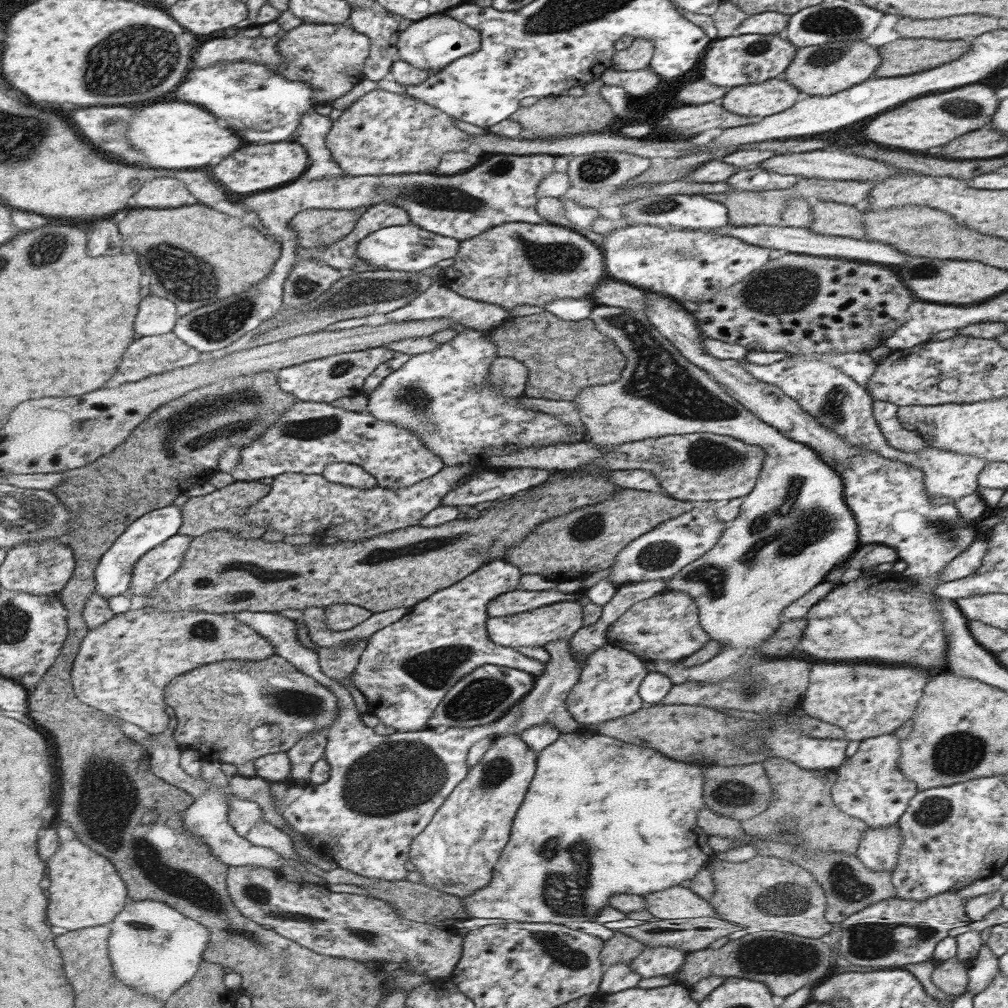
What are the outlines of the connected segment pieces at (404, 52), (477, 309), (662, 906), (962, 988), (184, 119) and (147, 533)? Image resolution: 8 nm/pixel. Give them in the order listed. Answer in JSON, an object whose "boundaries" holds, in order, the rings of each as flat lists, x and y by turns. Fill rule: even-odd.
{"boundaries":[[[445,14,426,17,401,30,397,42,399,58,413,67,438,72,453,64,460,57,478,52,481,48,481,34,472,26,450,18]],[[434,284,430,290,426,290,426,294,438,294,440,297,430,296,418,296,414,298,410,304,406,304,398,310,387,312,386,318,391,322,398,323,402,321,413,321,413,320,426,320,436,318,452,318,455,323,466,326,469,329,476,329,478,331,486,331,494,329,505,324,506,320,510,319,508,310,498,306,497,304,490,304,489,302,482,302,478,300,472,300,472,298,466,298,461,294,456,294,449,287,438,286]],[[680,885,656,892,644,897,646,909,654,919,672,920,672,918,719,918,716,909,709,900,701,898,688,888]],[[944,960,935,962,934,971,930,976,942,992,959,997,966,991,969,983,966,972,966,966,962,966,958,960]],[[160,102,144,106,136,112,128,138,132,146,146,154,142,160,150,164,150,168,166,168,166,170,186,170,186,168,204,168,214,162,214,158,228,158,236,150,244,146,244,140,238,138,230,128,222,126,222,120,214,116,210,110,198,104,186,102]],[[182,505,161,507,154,510,132,523,124,535,119,537,104,557,97,570,97,592,102,596,114,597,131,593,131,585,134,580,134,568,151,550,164,545,173,536,181,533,185,518]]]}

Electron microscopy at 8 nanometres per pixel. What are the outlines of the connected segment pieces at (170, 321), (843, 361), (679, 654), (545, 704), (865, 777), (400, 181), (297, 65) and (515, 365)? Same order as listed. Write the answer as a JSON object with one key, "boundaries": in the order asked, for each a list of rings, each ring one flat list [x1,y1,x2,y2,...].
{"boundaries":[[[152,293,144,298,141,306,142,312,138,316,138,334,145,337,175,332,181,316,174,300]],[[868,351,834,354,828,362,832,366,838,366,862,387,868,385,868,379,874,375,877,365]],[[664,590,636,601,607,631,607,645,626,650,644,662,680,662,701,650,710,640,700,625,694,599,682,591]],[[564,639,554,641,546,647,552,660,545,664,545,674,536,678,534,689,520,702,520,710,522,711,520,711,518,721,512,725,512,733,519,735,526,728,532,728,536,724,548,724,548,722,552,726,556,726,562,734,575,733,581,727,579,722,576,722,576,719,568,711,568,707,566,707,567,697,578,683,583,669,582,664,578,664,578,660,570,655,568,644,569,642]],[[894,733,878,735,860,744,857,754,849,758,849,764,837,770,839,777,832,786,832,797,842,812,862,819,869,828,882,828,897,824,908,808,910,799,918,788,898,768,902,740]],[[496,154,484,159,478,166,454,175,433,175,424,173,394,174,378,176,376,195,381,203,404,208,409,213,411,222,442,236,452,237,459,241,468,241,478,237,488,229,505,223,527,222,532,224,552,224,537,212,538,184,542,177,554,171,555,157,548,154,515,156,512,154]],[[305,22,296,30,287,32,282,42,278,44,278,49,284,55,286,62,276,65,274,69,288,79,308,81,316,90,326,86,332,78,338,78,340,74,358,76,360,82,364,62,369,55,370,41,368,36,352,26]],[[510,356,496,357,490,365,490,376,486,384,500,390,508,397,524,396,529,368,520,360]]]}

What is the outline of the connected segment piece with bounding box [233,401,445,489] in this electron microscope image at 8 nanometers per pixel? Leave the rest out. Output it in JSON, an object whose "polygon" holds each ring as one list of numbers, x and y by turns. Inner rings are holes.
{"polygon":[[300,401,268,427,264,435,244,447,240,465,233,475,238,481,276,478,290,472,323,475,328,465,338,462,358,463,374,475,378,486,392,489,415,485,445,468,442,458,406,427,378,421,367,411,346,410,333,403]]}

